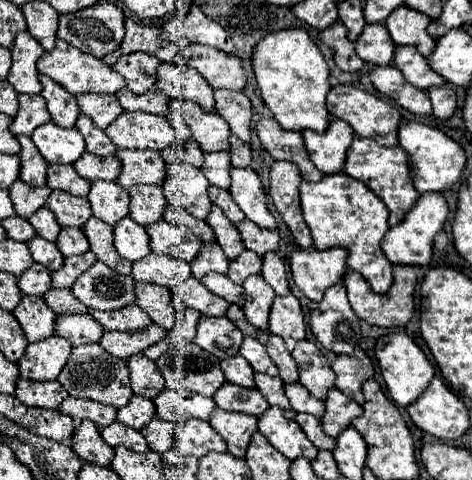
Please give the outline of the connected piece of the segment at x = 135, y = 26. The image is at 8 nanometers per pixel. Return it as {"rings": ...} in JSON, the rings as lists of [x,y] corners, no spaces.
{"rings":[[[125,19],[125,37],[117,51],[105,55],[101,61],[105,65],[113,65],[121,55],[143,51],[149,55],[159,57],[159,61],[173,61],[173,57],[179,53],[179,47],[165,41],[161,37],[161,29],[155,25],[137,23],[133,19]]]}

